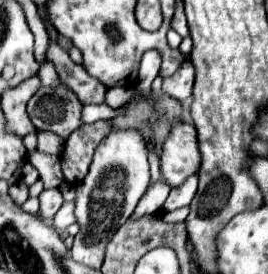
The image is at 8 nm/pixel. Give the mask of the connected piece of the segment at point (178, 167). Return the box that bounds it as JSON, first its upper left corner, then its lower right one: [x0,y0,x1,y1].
[161,123,201,187]

